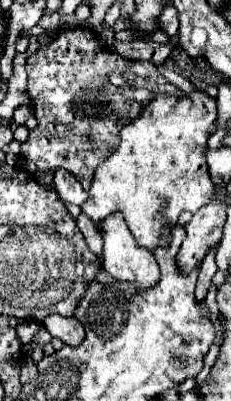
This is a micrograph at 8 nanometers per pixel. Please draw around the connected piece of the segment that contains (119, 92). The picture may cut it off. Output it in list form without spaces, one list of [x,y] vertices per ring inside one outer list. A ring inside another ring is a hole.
[[[89,27],[59,29],[59,33],[55,33],[49,45],[43,45],[33,57],[27,59],[27,75],[29,75],[27,91],[31,95],[31,103],[33,103],[39,125],[29,131],[29,139],[21,145],[21,155],[27,161],[35,163],[39,171],[51,171],[57,167],[67,169],[69,173],[77,177],[77,181],[83,185],[85,191],[91,189],[97,165],[117,149],[121,141],[119,137],[121,129],[139,117],[141,107],[157,93],[169,93],[169,95],[181,93],[177,87],[167,83],[167,79],[155,69],[153,63],[143,61],[143,59],[133,61],[133,59],[113,53],[101,41],[99,33]],[[111,71],[119,71],[125,77],[123,87],[111,85],[109,81]]]

